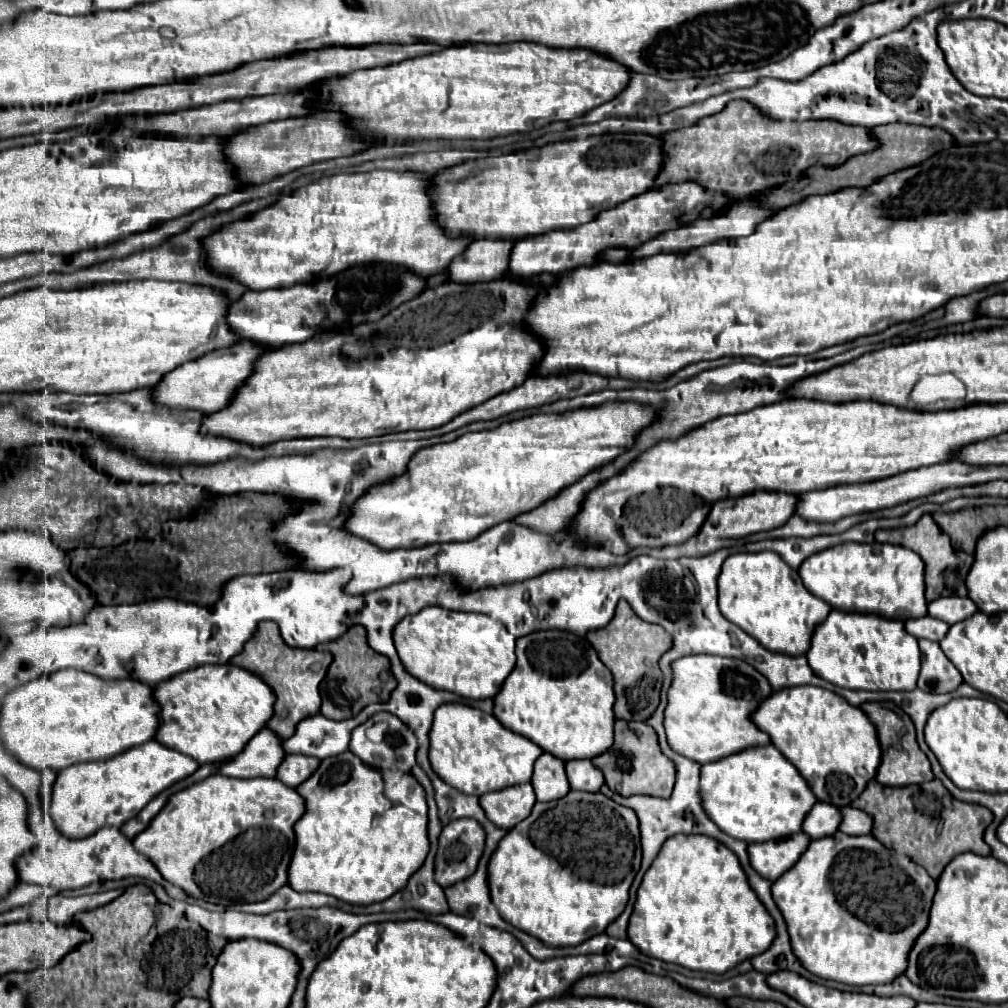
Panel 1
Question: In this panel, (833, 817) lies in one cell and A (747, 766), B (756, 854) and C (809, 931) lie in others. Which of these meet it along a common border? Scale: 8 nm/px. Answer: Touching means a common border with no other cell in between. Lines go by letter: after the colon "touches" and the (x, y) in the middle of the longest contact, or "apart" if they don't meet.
A: touches (806, 815)
B: touches (807, 833)
C: touches (826, 836)

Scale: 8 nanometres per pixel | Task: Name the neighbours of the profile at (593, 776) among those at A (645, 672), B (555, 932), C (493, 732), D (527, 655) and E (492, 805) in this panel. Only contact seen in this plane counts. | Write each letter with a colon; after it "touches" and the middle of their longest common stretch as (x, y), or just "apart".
A: apart
B: touches (585, 791)
C: apart
D: touches (578, 759)
E: apart

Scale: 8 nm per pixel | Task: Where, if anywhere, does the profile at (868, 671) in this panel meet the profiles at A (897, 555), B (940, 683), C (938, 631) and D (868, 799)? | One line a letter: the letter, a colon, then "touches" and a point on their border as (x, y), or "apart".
A: touches (869, 612)
B: touches (920, 662)
C: touches (908, 632)
D: apart

